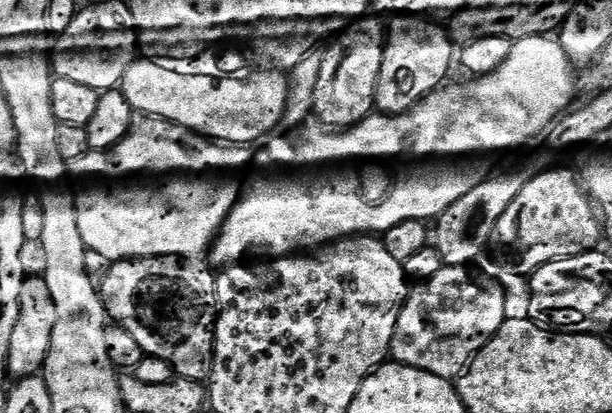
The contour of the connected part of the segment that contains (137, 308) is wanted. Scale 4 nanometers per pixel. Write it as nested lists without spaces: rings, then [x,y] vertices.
[[[164,254],[115,262],[100,278],[107,315],[140,344],[143,355],[164,360],[183,378],[202,380],[214,362],[214,325],[218,323],[218,279],[209,261]]]

